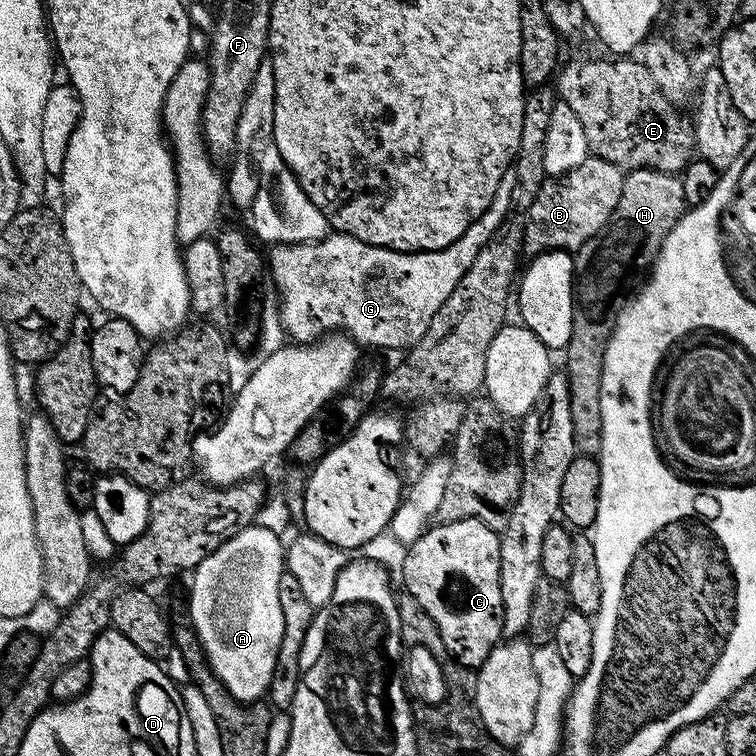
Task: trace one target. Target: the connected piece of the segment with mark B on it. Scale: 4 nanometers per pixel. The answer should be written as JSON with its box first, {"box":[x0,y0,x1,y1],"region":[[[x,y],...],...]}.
{"box":[523,154,625,254],"region":[[[589,154],[582,166],[574,166],[574,170],[566,174],[545,179],[524,224],[523,251],[539,254],[581,248],[591,236],[602,230],[602,226],[606,226],[610,214],[614,214],[614,206],[618,206],[618,198],[622,198],[625,175],[625,169],[614,166],[614,162]]]}

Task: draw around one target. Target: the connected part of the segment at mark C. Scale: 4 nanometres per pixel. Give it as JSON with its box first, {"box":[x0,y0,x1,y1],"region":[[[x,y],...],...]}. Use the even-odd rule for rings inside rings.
{"box":[403,520,504,670],"region":[[[445,520],[431,525],[417,540],[407,545],[404,556],[404,585],[403,587],[414,598],[418,598],[418,603],[422,605],[422,610],[430,614],[434,626],[438,626],[438,634],[442,634],[444,652],[451,659],[455,660],[461,668],[478,670],[486,662],[486,658],[501,643],[504,631],[502,630],[502,586],[500,585],[500,538],[501,533],[495,532],[490,526],[486,526],[480,520]]]}

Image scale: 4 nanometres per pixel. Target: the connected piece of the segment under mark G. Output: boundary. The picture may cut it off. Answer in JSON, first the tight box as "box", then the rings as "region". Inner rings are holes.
{"box":[270,172,514,350],"region":[[[507,172],[490,206],[470,230],[437,252],[395,252],[375,248],[353,236],[329,234],[311,244],[280,244],[270,252],[270,280],[280,291],[280,325],[295,343],[309,344],[343,330],[357,345],[407,350],[426,334],[426,326],[450,298],[454,286],[470,270],[478,250],[502,222],[510,206],[514,174]]]}

